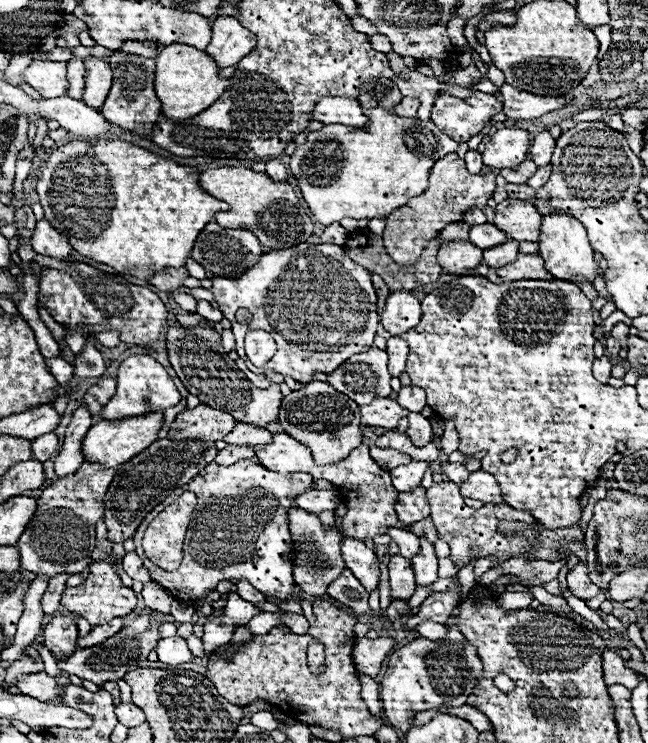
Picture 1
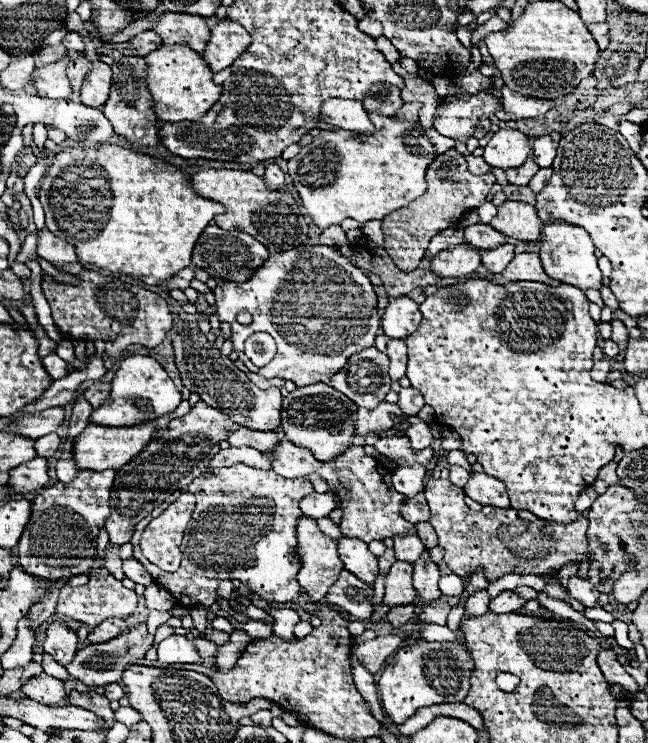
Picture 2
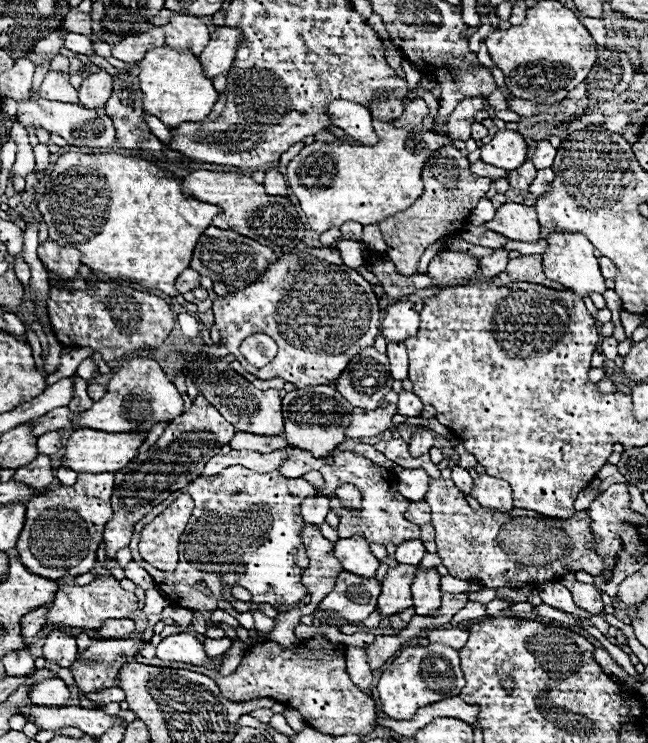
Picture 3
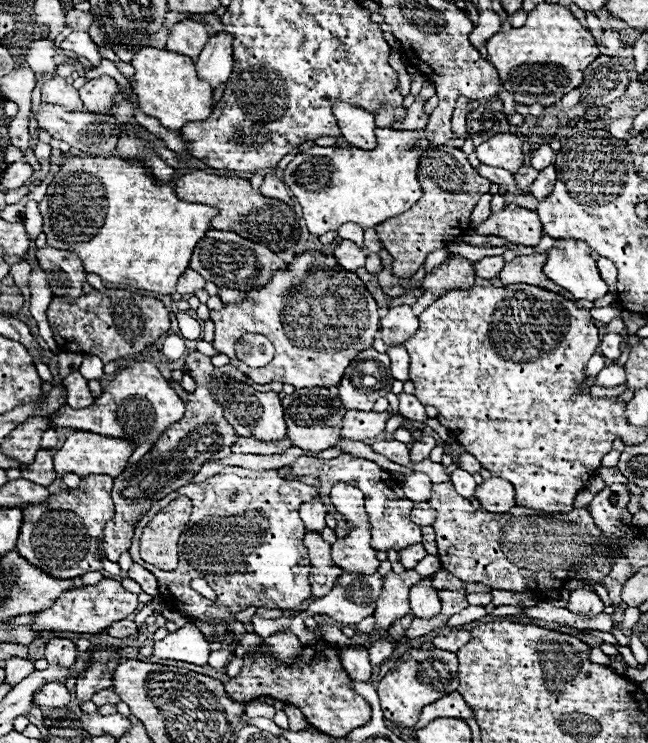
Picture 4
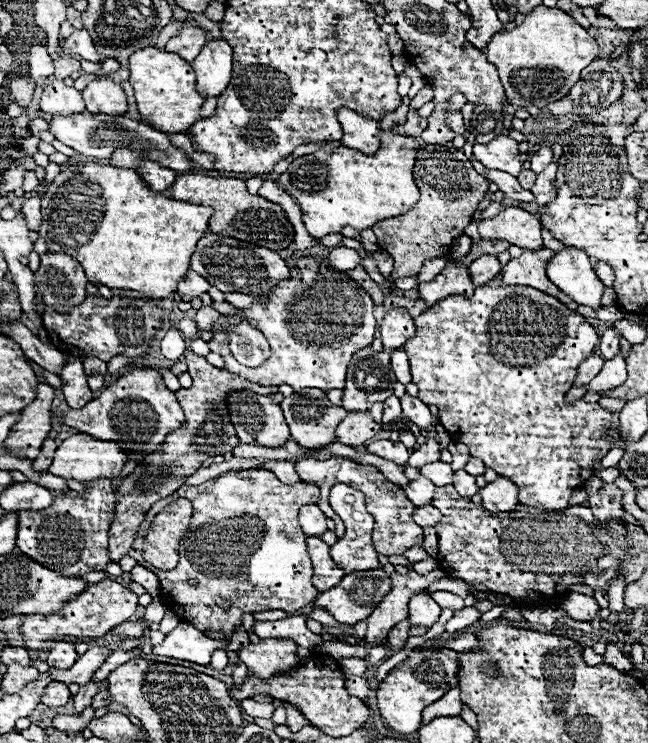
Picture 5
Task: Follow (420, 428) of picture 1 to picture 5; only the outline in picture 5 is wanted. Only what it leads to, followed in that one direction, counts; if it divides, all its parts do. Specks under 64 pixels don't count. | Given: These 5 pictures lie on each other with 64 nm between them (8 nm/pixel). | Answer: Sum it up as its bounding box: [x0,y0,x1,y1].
[406,438,440,468]

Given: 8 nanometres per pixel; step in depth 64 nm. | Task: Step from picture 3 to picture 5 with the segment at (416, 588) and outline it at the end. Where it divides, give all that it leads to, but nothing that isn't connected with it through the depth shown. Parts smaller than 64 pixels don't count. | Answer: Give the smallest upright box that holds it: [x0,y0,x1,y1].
[408,592,442,628]

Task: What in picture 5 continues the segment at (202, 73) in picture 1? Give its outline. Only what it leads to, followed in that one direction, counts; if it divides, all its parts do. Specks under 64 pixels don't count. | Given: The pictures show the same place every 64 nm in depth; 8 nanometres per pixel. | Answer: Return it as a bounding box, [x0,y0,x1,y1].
[130,48,204,134]

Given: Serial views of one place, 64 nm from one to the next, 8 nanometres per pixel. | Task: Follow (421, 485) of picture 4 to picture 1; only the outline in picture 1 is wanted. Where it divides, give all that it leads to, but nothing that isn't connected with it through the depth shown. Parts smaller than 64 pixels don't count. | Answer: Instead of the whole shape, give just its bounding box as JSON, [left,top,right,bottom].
[390,462,428,492]

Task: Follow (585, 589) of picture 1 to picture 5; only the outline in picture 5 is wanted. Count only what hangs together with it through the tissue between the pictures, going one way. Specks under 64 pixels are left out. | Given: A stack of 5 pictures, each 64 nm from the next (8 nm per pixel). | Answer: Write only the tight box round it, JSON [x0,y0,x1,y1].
[562,592,600,622]

